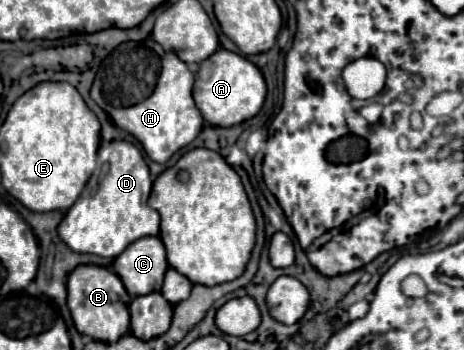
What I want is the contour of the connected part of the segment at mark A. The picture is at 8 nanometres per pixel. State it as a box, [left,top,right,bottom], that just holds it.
[193,49,265,127]

